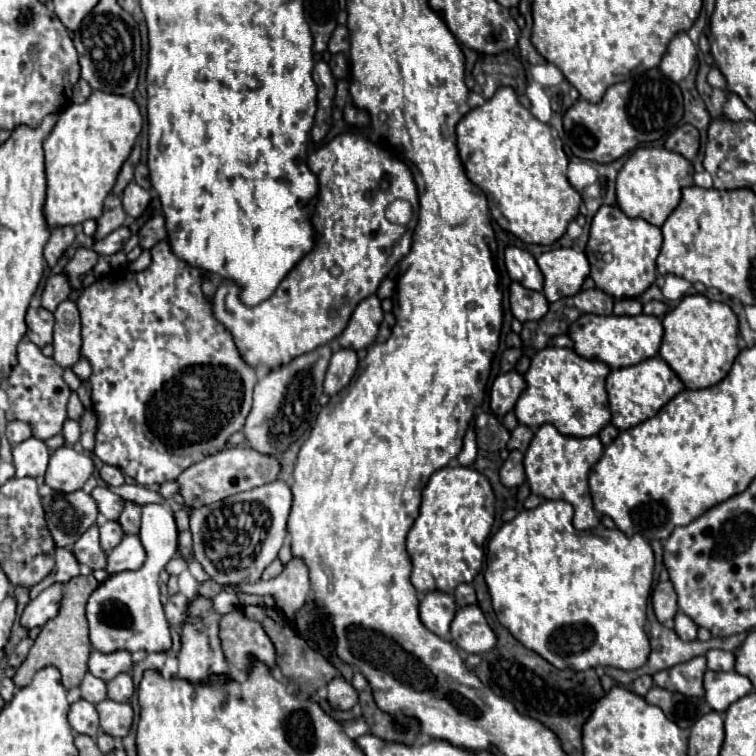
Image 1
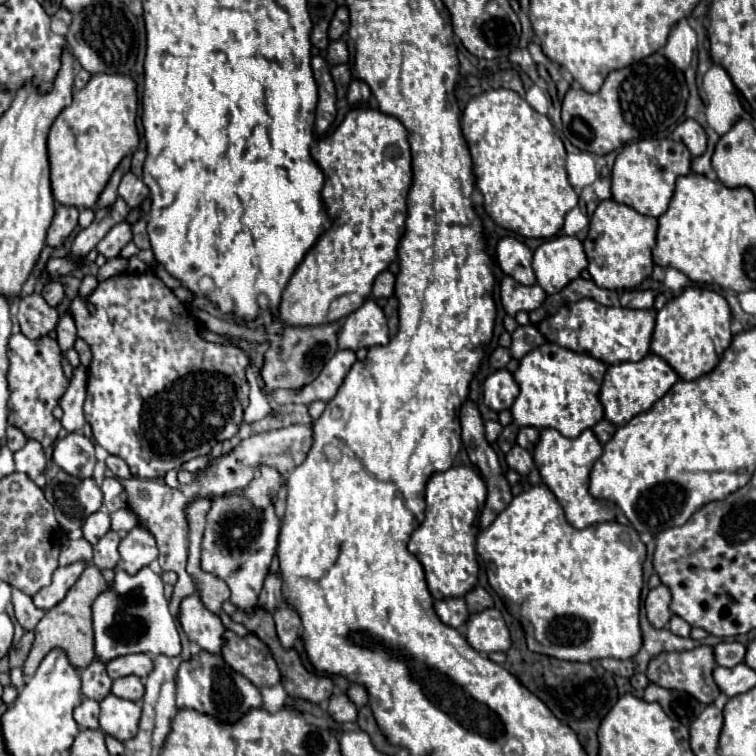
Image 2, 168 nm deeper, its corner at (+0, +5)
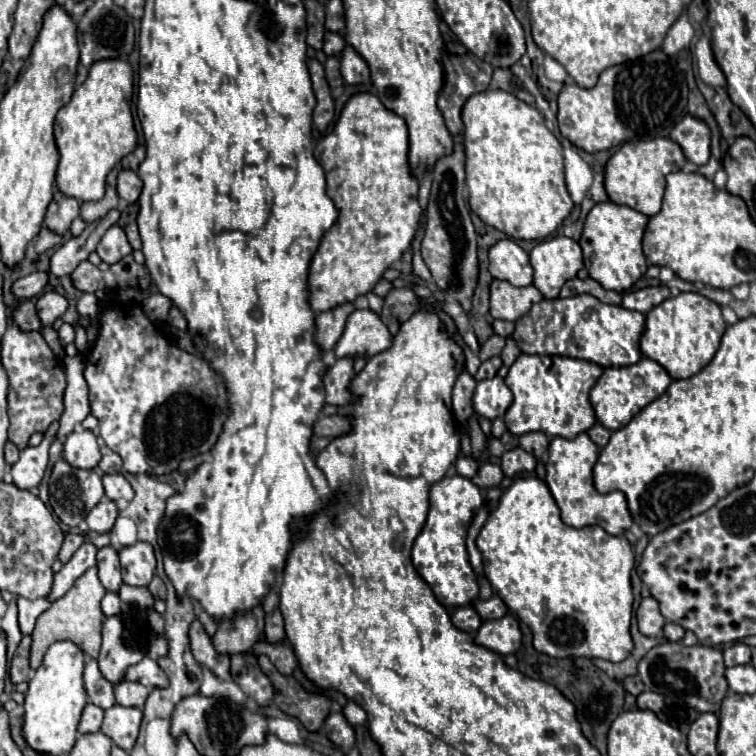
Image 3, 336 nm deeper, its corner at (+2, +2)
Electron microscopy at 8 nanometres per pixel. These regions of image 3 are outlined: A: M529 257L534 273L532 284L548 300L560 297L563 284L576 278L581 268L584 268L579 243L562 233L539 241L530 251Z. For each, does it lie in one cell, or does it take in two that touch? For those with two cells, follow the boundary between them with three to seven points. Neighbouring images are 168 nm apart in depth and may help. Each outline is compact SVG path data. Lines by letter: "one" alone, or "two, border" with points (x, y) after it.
A: one

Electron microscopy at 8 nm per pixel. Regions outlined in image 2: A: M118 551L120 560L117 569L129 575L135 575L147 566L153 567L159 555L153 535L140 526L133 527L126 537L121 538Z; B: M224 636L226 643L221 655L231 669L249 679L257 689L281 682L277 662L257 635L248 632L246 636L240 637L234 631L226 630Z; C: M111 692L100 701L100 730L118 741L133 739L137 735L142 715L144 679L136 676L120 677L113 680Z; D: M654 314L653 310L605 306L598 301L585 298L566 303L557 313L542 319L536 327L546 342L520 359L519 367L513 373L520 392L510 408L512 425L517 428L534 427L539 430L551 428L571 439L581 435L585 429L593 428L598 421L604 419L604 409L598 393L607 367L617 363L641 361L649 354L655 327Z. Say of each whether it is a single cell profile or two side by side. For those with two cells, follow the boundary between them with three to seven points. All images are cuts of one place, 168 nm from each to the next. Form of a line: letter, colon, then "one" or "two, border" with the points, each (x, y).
A: one
B: one
C: two, border (111, 694), (126, 699), (140, 703)
D: two, border (546, 342), (554, 342), (576, 352), (585, 352), (608, 365)

